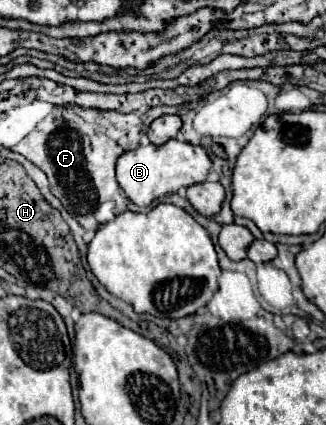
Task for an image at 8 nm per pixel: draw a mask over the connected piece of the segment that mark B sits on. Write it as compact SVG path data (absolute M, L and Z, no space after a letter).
M170 139L164 145L148 143L124 153L116 163L116 179L132 203L138 207L150 207L156 199L168 193L176 193L180 187L190 187L194 183L206 181L210 167L212 161L204 147Z

